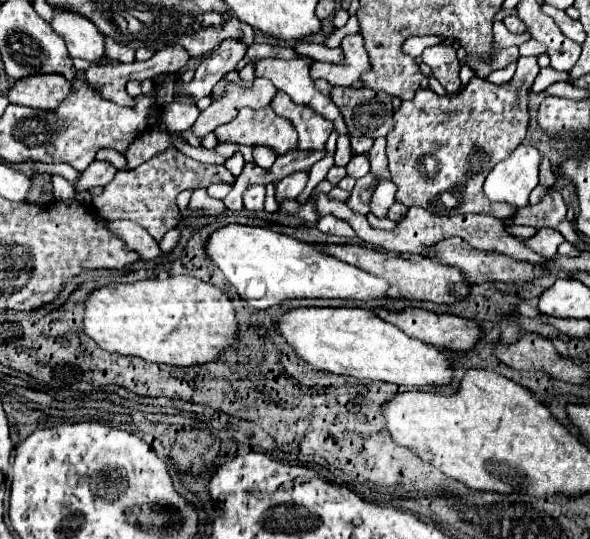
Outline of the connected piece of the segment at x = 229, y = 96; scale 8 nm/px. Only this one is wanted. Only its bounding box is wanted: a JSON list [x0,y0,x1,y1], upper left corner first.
[191,77,277,139]

